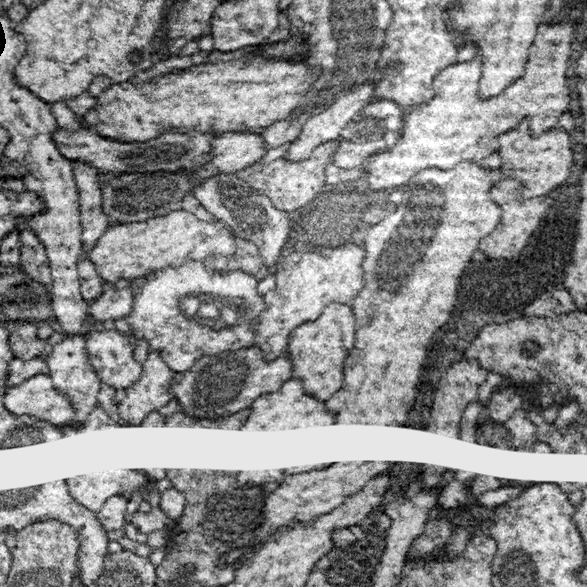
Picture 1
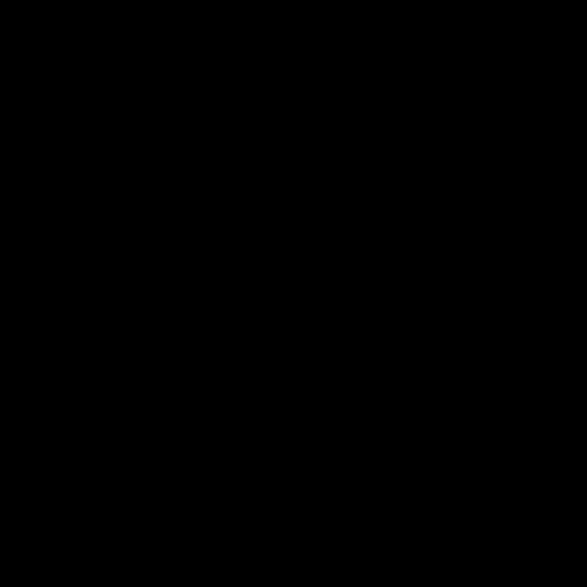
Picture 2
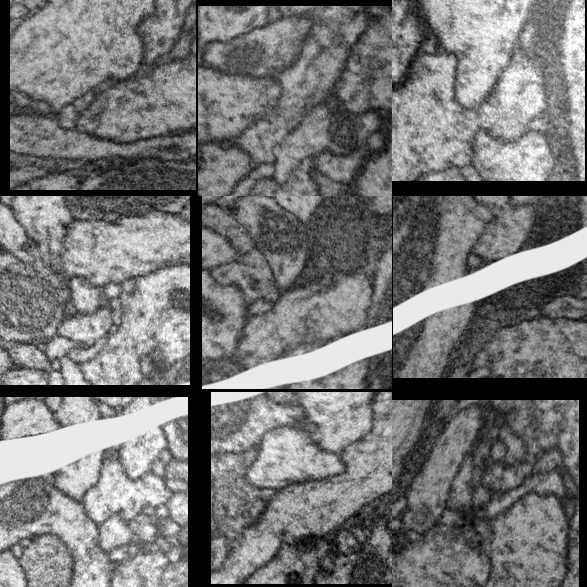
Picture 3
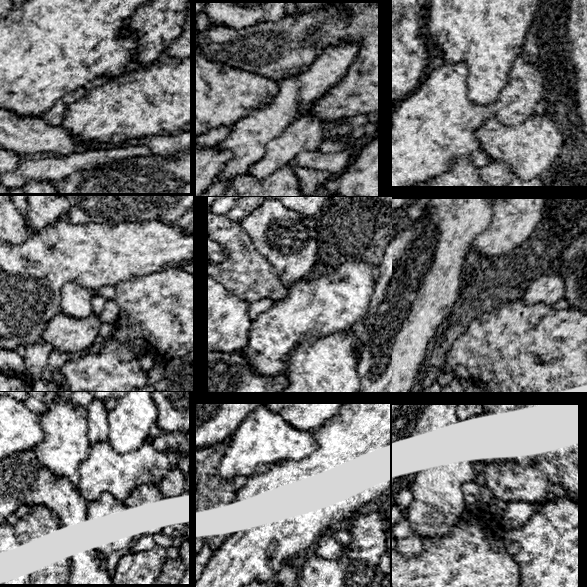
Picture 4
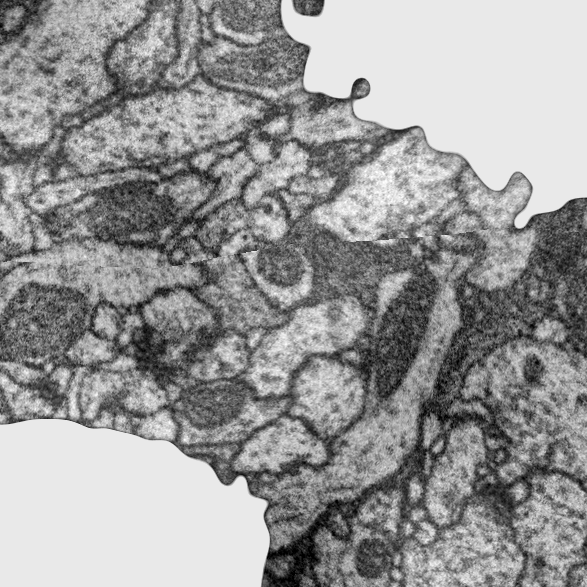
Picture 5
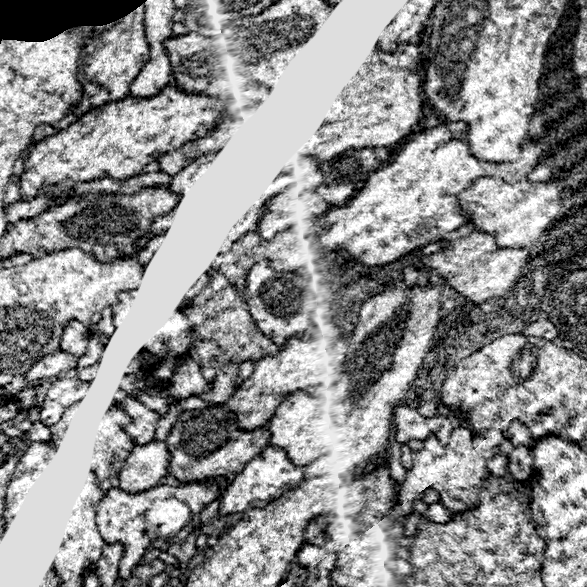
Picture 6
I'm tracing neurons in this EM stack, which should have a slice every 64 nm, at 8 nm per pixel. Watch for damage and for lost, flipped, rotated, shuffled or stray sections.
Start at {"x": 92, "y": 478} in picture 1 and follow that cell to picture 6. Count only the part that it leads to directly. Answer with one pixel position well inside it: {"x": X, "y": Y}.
{"x": 162, "y": 513}

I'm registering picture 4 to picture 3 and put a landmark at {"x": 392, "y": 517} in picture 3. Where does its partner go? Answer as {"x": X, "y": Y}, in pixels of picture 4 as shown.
{"x": 399, "y": 515}

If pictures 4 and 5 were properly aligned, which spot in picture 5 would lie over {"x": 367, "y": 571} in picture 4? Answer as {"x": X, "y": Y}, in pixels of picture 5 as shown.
{"x": 377, "y": 556}

